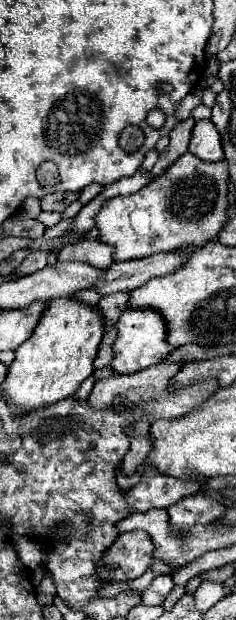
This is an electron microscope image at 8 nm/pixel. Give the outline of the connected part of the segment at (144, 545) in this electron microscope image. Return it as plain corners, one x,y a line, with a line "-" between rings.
146,531
122,533
100,561
100,577
106,581
132,581
142,577
152,561
152,539

